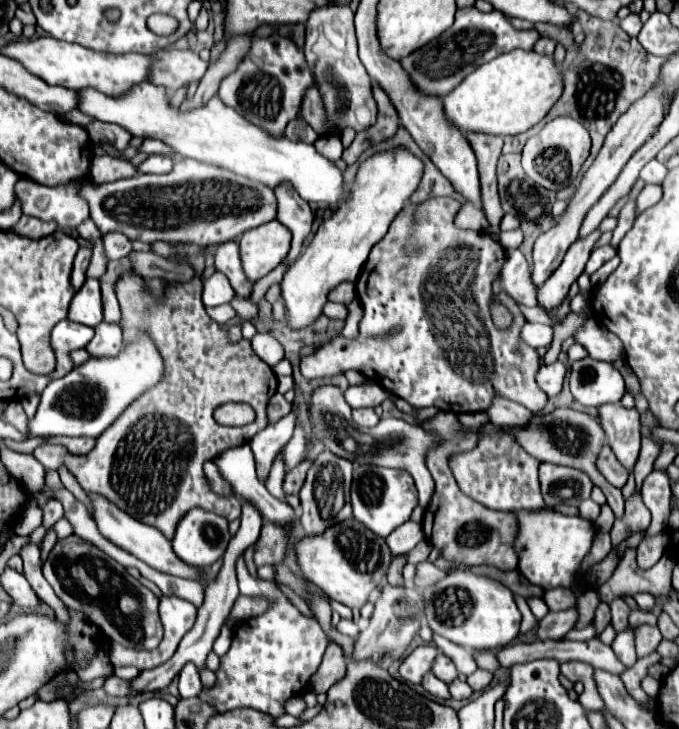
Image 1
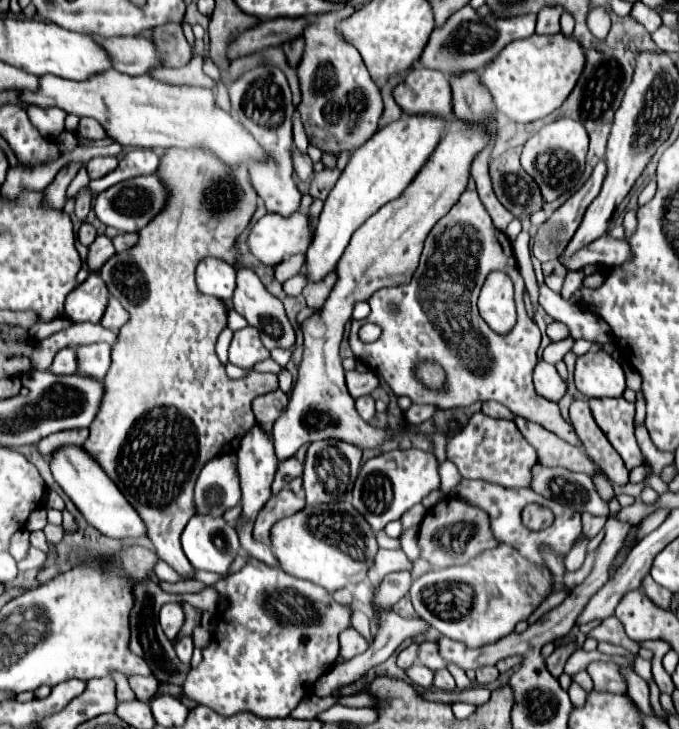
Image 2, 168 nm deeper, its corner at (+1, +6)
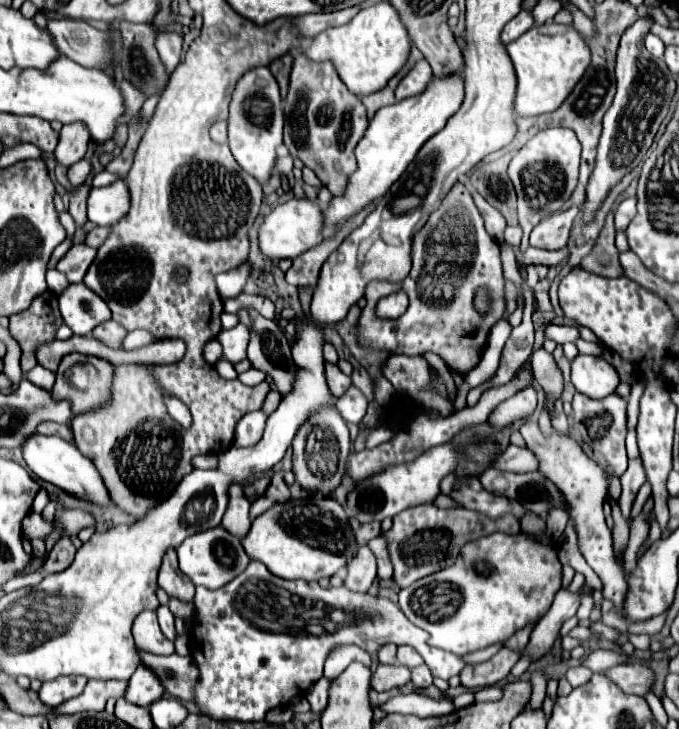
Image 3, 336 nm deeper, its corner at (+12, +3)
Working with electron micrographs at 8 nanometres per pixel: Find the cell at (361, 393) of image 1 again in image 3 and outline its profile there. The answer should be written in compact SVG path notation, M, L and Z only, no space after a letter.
M326 362L326 380L334 398L340 398L352 386L352 378L346 376L336 364L328 364L328 362Z

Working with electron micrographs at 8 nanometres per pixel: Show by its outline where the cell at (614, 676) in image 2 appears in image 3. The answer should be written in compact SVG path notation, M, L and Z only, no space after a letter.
M628 664L612 666L612 668L604 670L602 674L606 678L610 678L622 692L636 694L636 696L644 696L654 682L652 670L638 666L638 664L634 664L634 666L628 666Z

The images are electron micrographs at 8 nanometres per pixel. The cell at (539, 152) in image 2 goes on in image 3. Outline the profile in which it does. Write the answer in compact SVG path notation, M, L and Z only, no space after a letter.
M546 128L538 132L532 140L528 140L522 150L510 160L508 176L518 194L518 218L524 230L524 242L530 230L562 208L562 204L570 198L576 188L580 166L580 142L576 134L568 128Z

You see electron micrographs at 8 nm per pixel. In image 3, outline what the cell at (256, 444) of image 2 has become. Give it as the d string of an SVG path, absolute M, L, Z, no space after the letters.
M248 412L238 424L236 424L236 434L234 434L234 446L236 448L248 448L258 444L264 432L264 412Z

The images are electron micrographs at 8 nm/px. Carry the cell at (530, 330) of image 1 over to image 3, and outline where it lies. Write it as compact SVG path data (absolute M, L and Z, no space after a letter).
M548 324L544 328L544 338L554 340L556 344L566 344L566 342L576 342L580 338L578 330L572 326L558 326L558 324Z

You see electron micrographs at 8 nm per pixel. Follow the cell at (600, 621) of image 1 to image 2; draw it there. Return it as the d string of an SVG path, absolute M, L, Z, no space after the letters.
M569 640L567 643L563 643L563 645L557 645L557 647L555 647L555 651L545 659L547 671L549 671L555 679L559 679L559 675L563 673L565 661L569 659L569 655L571 655L575 649L577 649L577 647L575 647L575 642L573 640Z

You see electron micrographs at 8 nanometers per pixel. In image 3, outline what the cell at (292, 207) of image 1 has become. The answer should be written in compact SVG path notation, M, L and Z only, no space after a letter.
M266 66L246 72L238 80L232 94L232 102L230 102L228 142L230 142L232 156L262 186L268 184L270 180L270 174L276 164L276 148L282 144L284 114L280 104L282 104L282 98L278 92L278 84Z

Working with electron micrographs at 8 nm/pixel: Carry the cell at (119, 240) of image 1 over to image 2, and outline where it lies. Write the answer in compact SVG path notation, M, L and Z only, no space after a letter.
M97 235L97 239L89 245L89 253L87 253L87 265L91 271L99 271L103 267L103 263L115 253L115 247L111 243L109 237L105 235Z

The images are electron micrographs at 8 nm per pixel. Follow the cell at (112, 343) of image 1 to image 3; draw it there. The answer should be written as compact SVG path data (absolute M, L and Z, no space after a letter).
M74 352L62 358L52 392L60 400L70 400L74 414L80 414L108 400L110 382L112 364L96 356Z

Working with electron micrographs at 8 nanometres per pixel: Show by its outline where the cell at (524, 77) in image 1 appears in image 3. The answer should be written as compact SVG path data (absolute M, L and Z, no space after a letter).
M544 24L530 28L524 36L506 46L512 64L516 66L516 98L514 114L538 116L556 110L572 92L590 64L590 52L584 38L576 30L568 30L564 24Z

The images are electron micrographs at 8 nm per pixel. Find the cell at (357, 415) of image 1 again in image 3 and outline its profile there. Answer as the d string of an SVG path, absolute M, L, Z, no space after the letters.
M352 386L344 396L340 396L336 400L336 408L338 408L338 412L342 414L342 418L346 422L358 424L364 418L364 414L366 414L368 400L364 398L364 394L356 386Z

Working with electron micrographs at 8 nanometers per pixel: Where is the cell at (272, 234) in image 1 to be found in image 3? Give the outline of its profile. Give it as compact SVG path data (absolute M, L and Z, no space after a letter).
M292 198L276 210L272 210L260 224L258 230L258 246L260 254L268 260L282 260L282 258L296 258L298 254L314 248L320 244L320 208L312 204L308 198Z

